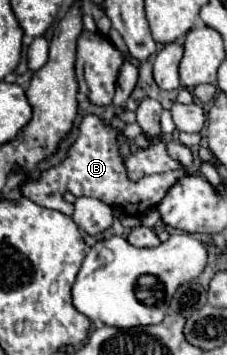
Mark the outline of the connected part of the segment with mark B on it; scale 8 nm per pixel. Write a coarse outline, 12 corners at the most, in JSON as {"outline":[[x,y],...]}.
{"outline":[[96,114],[22,196],[62,212],[64,192],[126,216],[158,206],[186,170],[126,174],[116,128]]}

